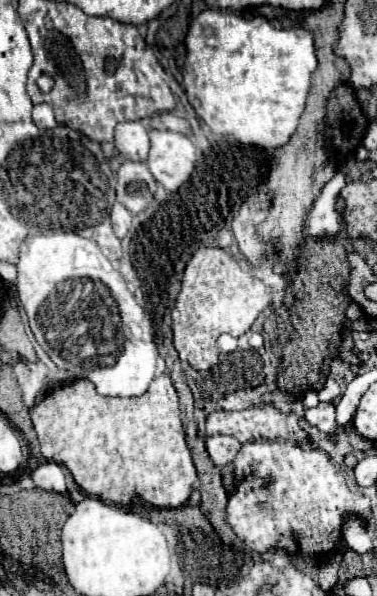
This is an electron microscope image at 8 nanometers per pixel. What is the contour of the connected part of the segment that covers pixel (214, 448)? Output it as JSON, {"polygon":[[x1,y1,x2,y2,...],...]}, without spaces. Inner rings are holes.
{"polygon":[[213,435,213,437,207,437,205,447,213,465,223,467,235,459,237,451,241,449,241,443,231,435]]}

